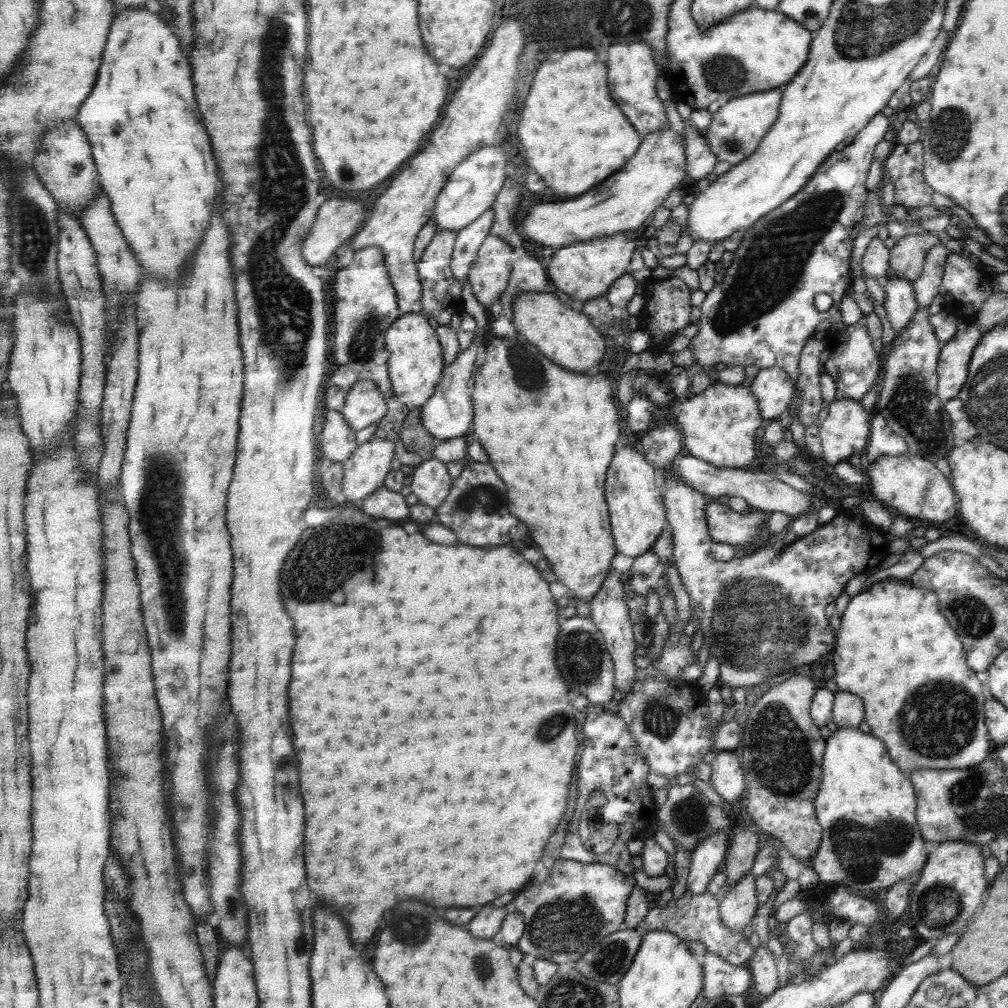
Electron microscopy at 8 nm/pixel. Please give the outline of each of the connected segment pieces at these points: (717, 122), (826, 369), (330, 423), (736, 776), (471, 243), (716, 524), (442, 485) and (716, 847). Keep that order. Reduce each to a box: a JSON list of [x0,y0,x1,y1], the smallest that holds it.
[[703,89,782,165],[820,318,883,402],[319,409,361,464],[710,751,744,804],[453,210,496,282],[707,502,767,546],[411,457,454,510],[689,832,728,895]]

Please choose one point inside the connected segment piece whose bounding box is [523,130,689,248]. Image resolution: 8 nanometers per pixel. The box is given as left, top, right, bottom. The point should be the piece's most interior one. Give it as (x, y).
(624, 203)

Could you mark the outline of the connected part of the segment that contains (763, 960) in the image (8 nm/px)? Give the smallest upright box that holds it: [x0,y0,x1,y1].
[751,945,778,996]

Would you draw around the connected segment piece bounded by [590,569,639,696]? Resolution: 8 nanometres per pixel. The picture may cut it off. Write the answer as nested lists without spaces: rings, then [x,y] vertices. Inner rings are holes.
[[[612,570],[608,576],[604,588],[598,592],[598,596],[590,602],[592,609],[591,617],[595,624],[603,630],[604,637],[607,639],[608,650],[610,650],[615,660],[617,673],[617,690],[624,696],[634,693],[638,681],[638,666],[636,666],[636,652],[638,652],[638,640],[634,636],[634,622],[632,621],[631,607],[628,606],[626,598],[626,586],[622,582],[622,574]]]

